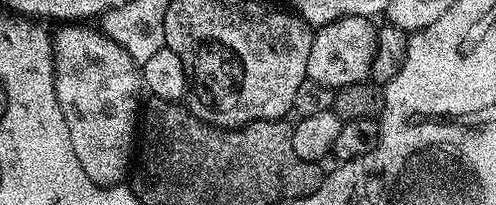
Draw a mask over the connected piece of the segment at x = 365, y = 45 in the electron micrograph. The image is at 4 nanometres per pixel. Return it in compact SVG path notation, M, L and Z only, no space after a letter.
M343 16L315 29L310 58L308 79L322 86L339 90L351 84L365 83L372 75L372 63L376 53L377 25L367 16Z

